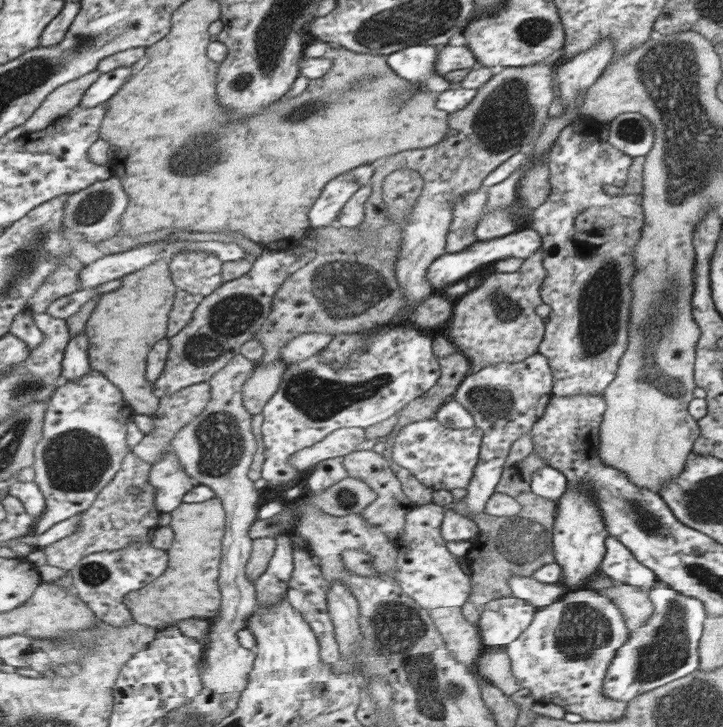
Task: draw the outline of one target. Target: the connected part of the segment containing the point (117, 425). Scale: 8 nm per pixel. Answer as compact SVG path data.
M93 370L83 382L63 382L59 386L49 402L43 428L45 438L37 446L33 464L35 480L47 498L47 510L29 536L39 536L59 522L87 512L95 504L99 494L123 470L123 462L131 452L127 442L129 418L131 406L123 392L99 370Z

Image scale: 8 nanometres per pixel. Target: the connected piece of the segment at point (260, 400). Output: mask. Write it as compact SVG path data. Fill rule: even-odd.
M277 360L273 364L255 364L255 372L243 386L243 400L247 412L257 416L265 410L267 402L271 402L271 398L275 398L275 394L279 392L285 370L287 366L283 360Z

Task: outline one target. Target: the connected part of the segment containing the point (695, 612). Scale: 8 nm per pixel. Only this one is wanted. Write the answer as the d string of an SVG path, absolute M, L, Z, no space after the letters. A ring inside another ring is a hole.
M655 580L647 594L653 602L651 618L645 626L631 632L631 638L617 650L615 658L607 668L603 692L613 700L629 702L643 692L649 692L695 672L699 666L697 646L703 632L703 622L707 618L705 606L695 598L683 596L667 588L659 580Z

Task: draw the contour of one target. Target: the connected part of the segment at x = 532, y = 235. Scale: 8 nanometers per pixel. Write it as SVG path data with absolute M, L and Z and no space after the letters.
M521 230L521 232L513 232L505 238L497 238L493 242L475 242L469 248L465 248L463 252L457 254L443 254L443 258L437 258L431 268L427 270L427 286L433 290L433 294L441 294L447 286L465 280L467 276L475 274L479 266L491 264L491 262L499 262L499 260L507 260L507 258L517 258L517 260L527 260L533 254L541 254L539 250L543 248L543 240L541 234L535 230Z

